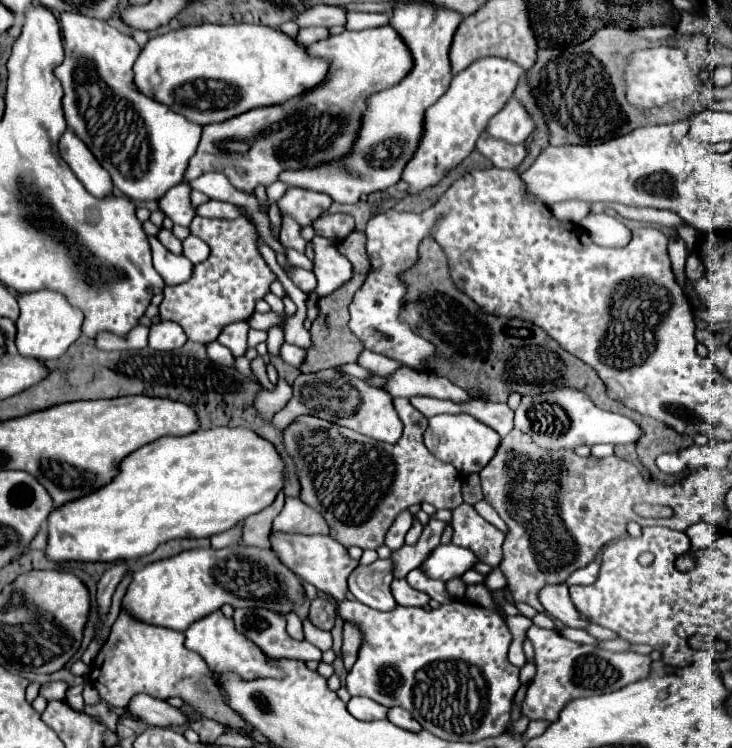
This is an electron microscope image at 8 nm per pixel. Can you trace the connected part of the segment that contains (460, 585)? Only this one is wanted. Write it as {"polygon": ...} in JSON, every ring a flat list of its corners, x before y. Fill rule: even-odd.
{"polygon":[[452,578,452,580,446,582,446,590,448,590,448,594,454,596,454,598,462,598,462,596,464,596,464,586,466,586,466,584,464,584,460,578]]}

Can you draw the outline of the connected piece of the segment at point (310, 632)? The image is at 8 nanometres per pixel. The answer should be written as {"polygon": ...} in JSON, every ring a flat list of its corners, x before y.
{"polygon":[[304,618,303,630,305,640,314,644,317,648,325,652,332,648,333,638,331,632,323,631,310,622,310,618]]}

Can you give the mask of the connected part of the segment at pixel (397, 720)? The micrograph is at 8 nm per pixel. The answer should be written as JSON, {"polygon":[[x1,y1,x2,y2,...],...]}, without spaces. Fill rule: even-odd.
{"polygon":[[390,708,388,710,388,720,404,730,412,730,412,732,418,732,422,726,410,716,410,712,406,712,404,708]]}

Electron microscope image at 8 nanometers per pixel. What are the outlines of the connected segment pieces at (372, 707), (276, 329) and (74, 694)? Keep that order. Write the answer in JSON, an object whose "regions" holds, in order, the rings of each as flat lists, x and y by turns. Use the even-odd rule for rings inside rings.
{"regions":[[[352,698,348,702,348,710,358,720,380,720,386,718,386,708,370,698]],[[272,326,268,330,268,340,266,340,266,346,268,346,268,354,272,356,278,356,280,358,280,346,284,344,284,336,282,336,282,328,280,326]],[[84,680,80,686,72,686,72,688,68,688,68,692,66,692,66,702,68,702,68,706,70,706,72,710,76,710,76,712,84,712,82,690,84,690,88,684,90,684,90,682]]]}

